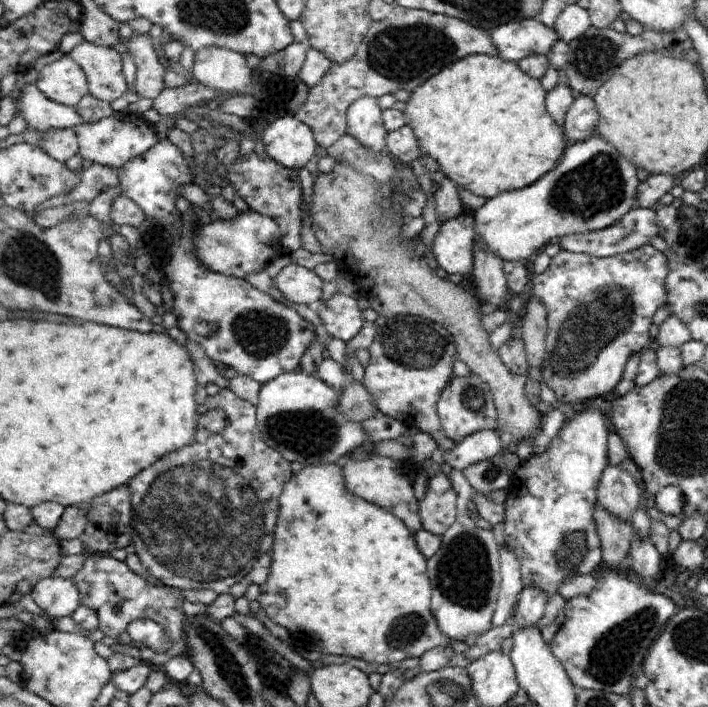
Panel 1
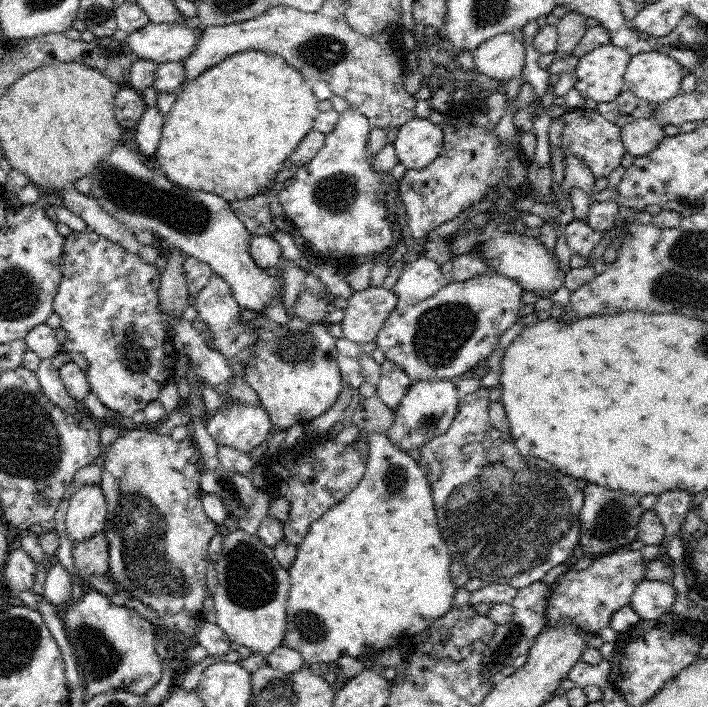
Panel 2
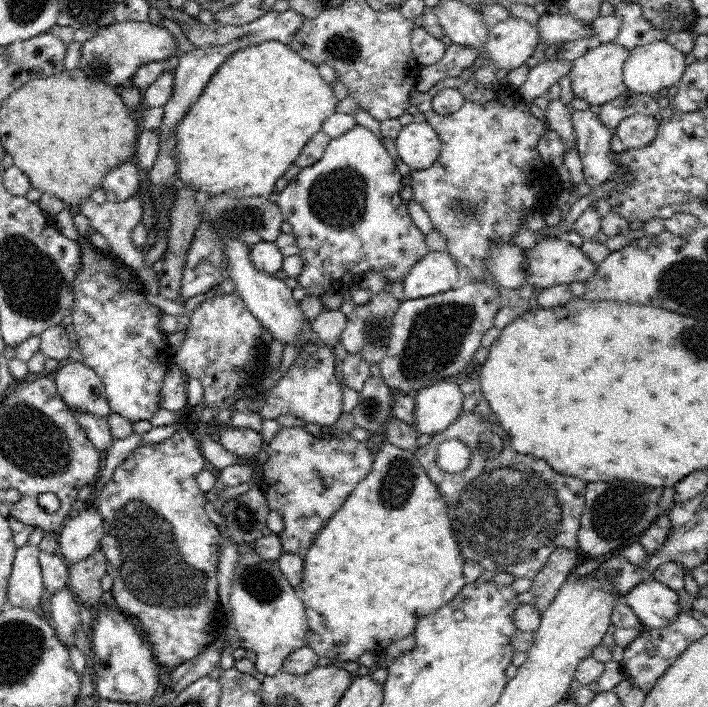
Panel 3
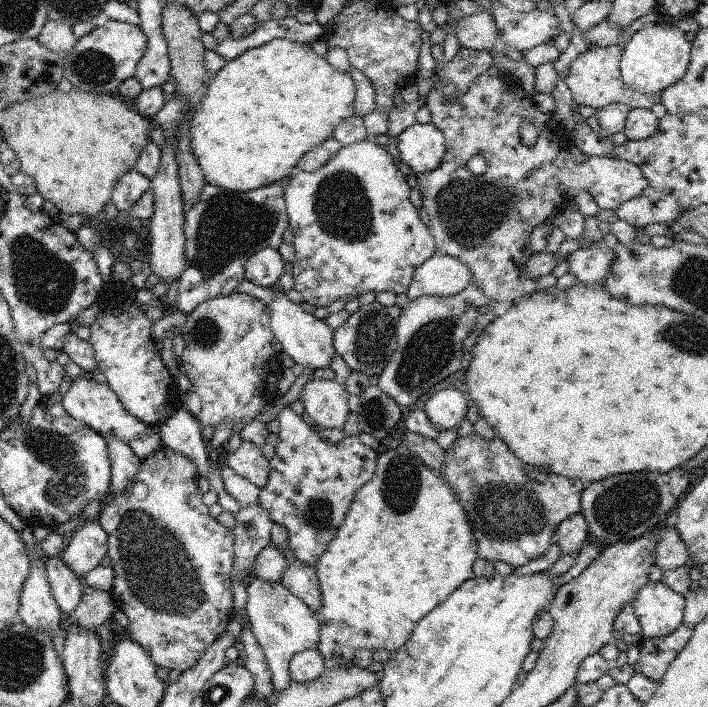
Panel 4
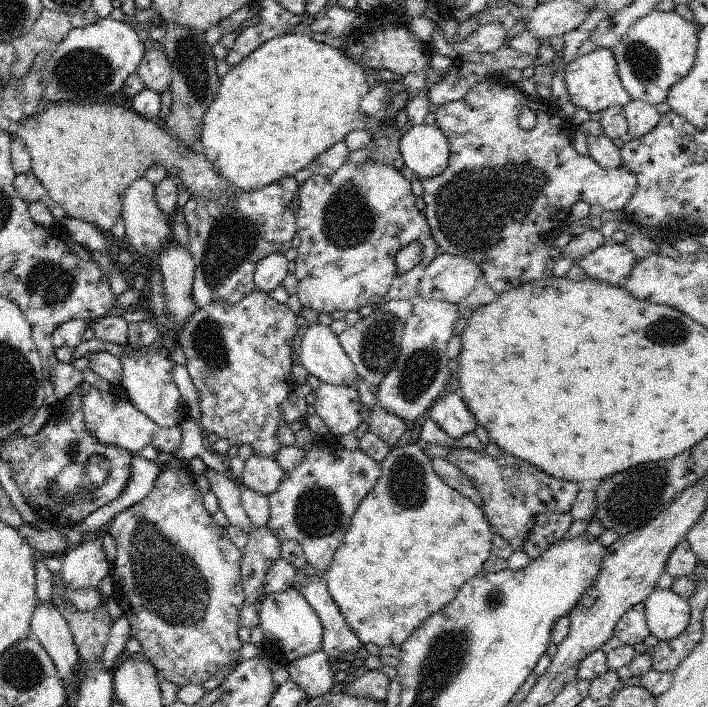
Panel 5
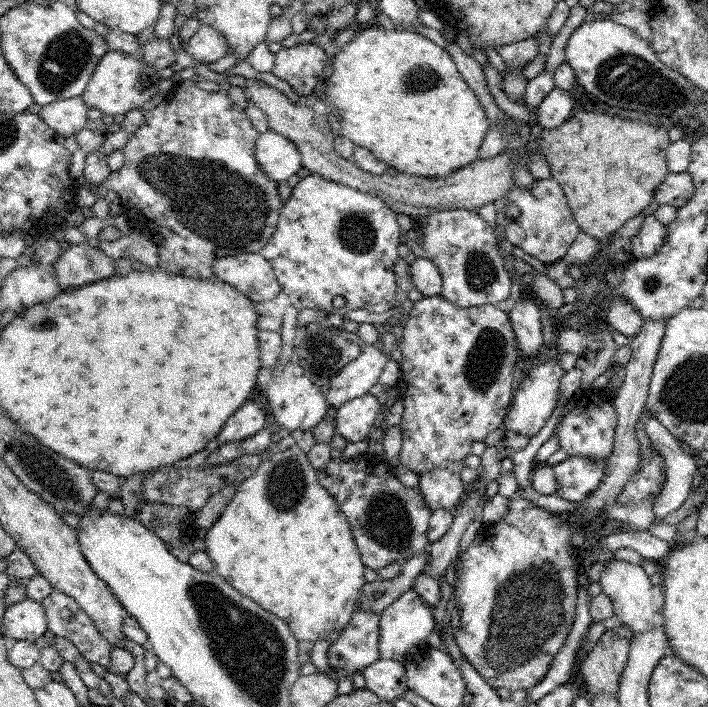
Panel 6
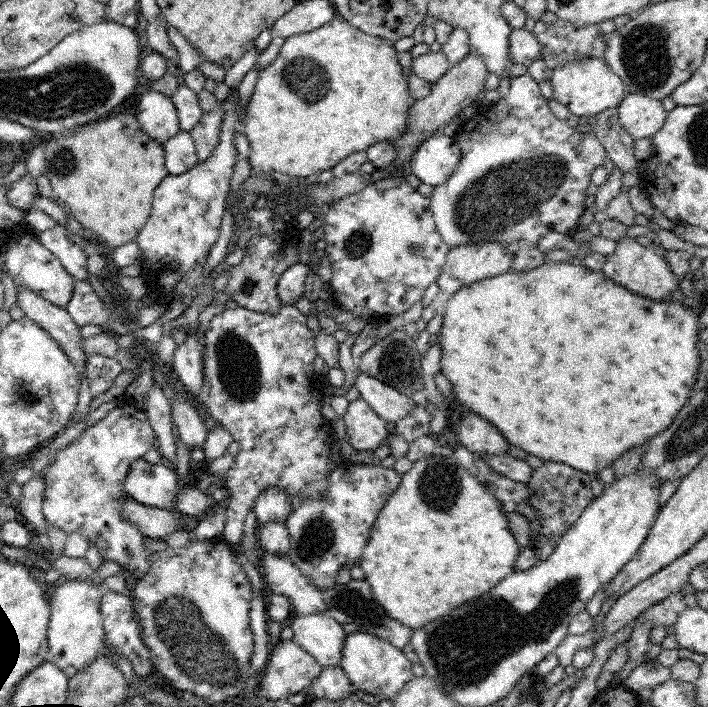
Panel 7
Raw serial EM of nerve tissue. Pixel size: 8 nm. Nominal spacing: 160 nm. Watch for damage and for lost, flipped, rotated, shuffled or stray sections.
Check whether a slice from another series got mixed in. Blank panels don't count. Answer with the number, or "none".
none

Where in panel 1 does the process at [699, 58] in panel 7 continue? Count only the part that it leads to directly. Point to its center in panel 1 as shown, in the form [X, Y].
[63, 81]

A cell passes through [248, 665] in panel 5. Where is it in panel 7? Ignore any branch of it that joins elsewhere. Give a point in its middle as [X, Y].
[292, 670]

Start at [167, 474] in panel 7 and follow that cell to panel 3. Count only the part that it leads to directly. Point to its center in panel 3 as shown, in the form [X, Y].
[32, 444]

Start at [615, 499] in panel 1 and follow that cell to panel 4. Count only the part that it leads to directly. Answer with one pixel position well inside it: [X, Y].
[88, 546]

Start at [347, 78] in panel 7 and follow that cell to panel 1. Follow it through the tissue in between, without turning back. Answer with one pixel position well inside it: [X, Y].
[486, 124]

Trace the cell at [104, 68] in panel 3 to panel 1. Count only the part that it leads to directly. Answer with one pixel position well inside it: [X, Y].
[515, 41]

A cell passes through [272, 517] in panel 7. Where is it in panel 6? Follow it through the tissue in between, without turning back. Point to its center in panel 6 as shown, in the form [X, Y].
[442, 490]

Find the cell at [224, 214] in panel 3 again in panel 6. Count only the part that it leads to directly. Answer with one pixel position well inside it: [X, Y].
[467, 254]

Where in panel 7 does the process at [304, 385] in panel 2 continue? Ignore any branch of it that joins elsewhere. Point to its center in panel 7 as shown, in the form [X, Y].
[366, 429]

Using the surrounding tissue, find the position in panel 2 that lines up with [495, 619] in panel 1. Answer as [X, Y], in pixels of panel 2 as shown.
[212, 619]

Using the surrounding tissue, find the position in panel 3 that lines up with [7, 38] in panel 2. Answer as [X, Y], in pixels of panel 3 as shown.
[7, 38]

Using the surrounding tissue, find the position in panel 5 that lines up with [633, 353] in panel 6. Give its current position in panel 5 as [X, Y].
[74, 353]

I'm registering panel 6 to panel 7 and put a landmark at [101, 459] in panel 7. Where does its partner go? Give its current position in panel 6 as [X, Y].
[606, 459]

